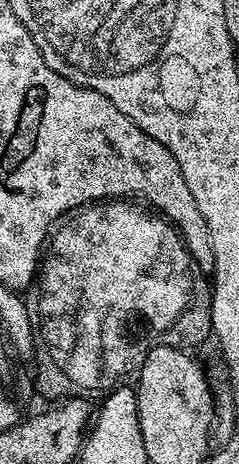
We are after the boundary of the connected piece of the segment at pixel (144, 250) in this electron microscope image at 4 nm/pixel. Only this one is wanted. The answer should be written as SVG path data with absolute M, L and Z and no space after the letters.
M104 200L99 204L89 204L79 212L73 213L59 227L61 230L51 235L42 258L42 265L38 270L38 280L44 286L44 338L48 338L52 354L55 354L57 361L76 382L84 383L86 386L107 385L110 392L139 375L146 356L151 352L148 349L148 342L152 342L152 338L156 338L156 334L160 334L160 330L164 330L164 326L168 326L168 322L172 322L176 314L180 314L180 306L188 302L188 285L194 281L194 263L176 227L159 213L135 204L140 205L132 200Z

